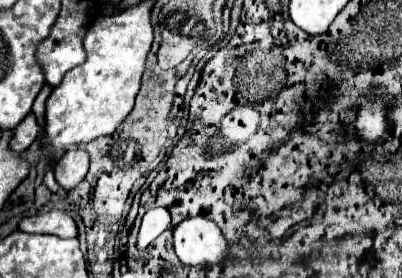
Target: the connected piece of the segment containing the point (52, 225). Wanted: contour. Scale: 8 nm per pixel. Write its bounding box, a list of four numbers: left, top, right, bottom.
[18,209,78,239]

